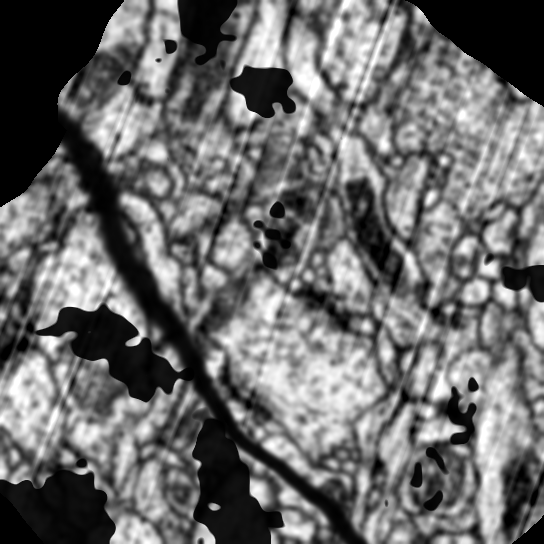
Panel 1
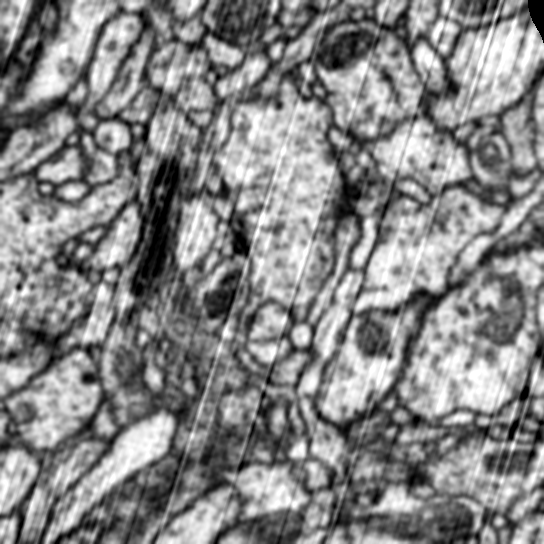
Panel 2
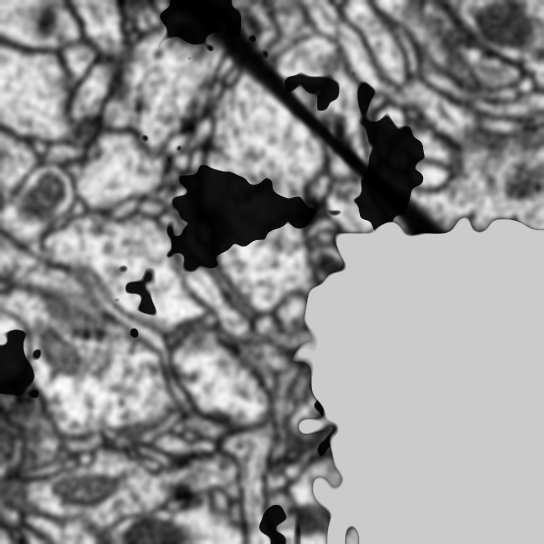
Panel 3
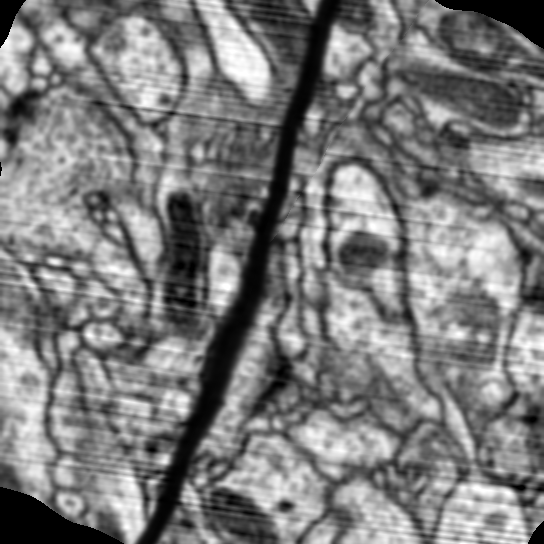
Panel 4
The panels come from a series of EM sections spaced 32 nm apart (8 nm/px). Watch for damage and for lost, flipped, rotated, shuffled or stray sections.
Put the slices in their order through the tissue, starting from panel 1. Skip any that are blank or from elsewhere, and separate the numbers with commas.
1, 4, 2, 3

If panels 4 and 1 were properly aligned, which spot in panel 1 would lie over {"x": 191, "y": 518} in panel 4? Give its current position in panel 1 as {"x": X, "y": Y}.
{"x": 368, "y": 502}

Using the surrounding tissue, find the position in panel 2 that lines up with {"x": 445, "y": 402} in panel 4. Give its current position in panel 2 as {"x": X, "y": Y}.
{"x": 499, "y": 228}

